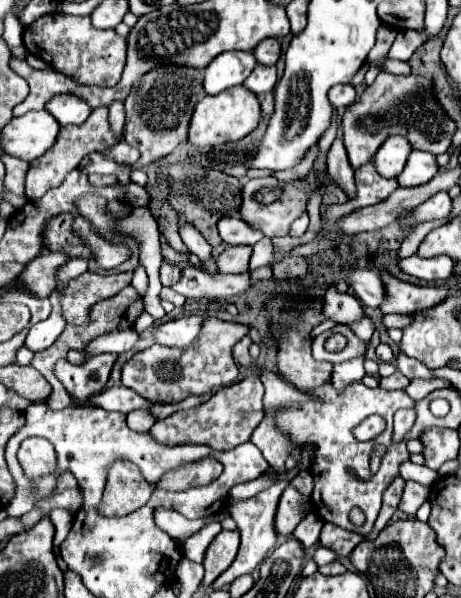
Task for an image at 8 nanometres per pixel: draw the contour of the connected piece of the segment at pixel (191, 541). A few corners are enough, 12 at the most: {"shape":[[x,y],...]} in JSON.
{"shape":[[210,522],[182,544],[182,554],[194,562],[222,530],[220,522]]}

